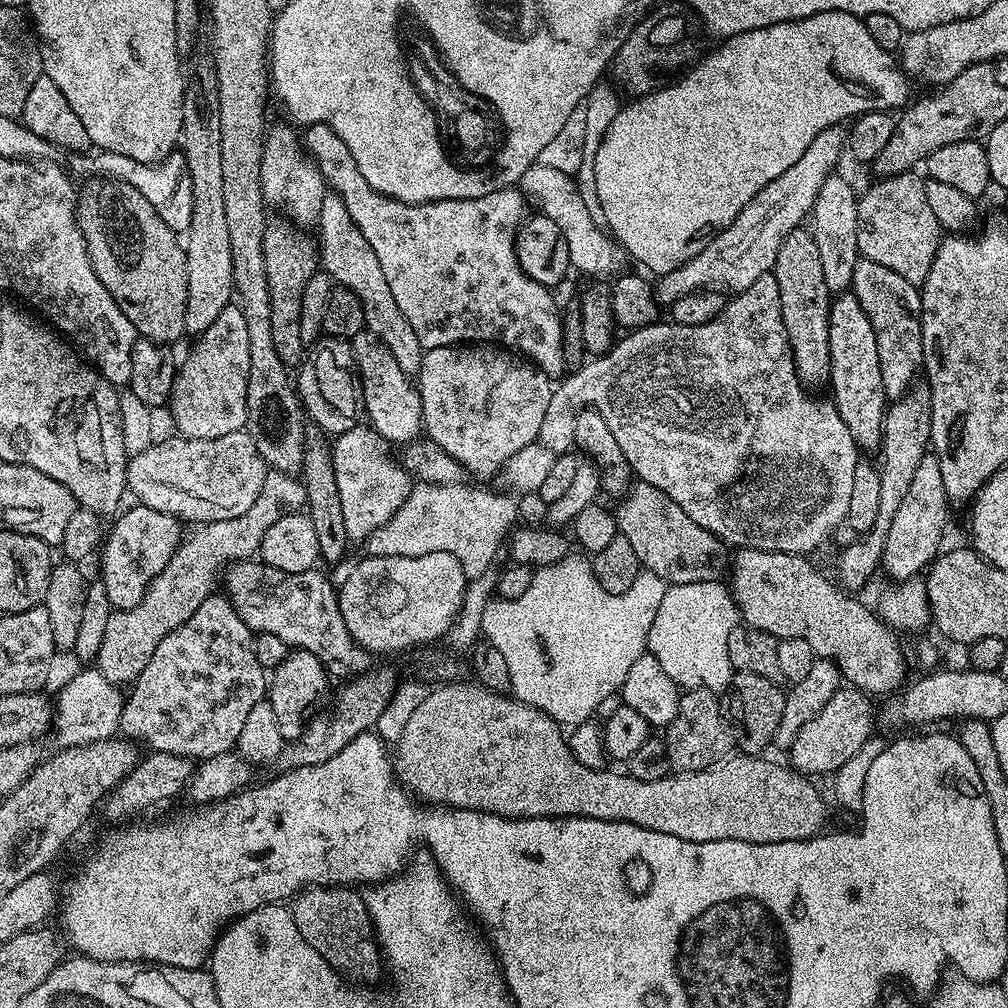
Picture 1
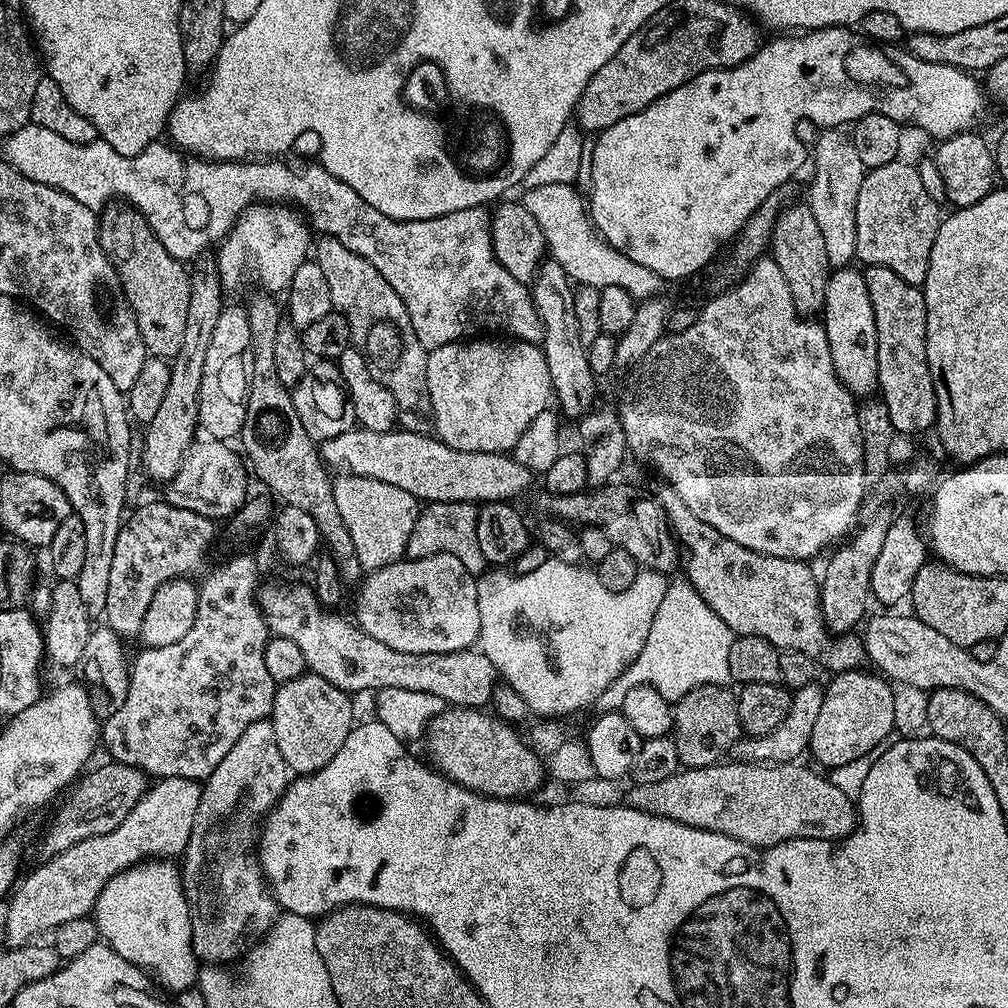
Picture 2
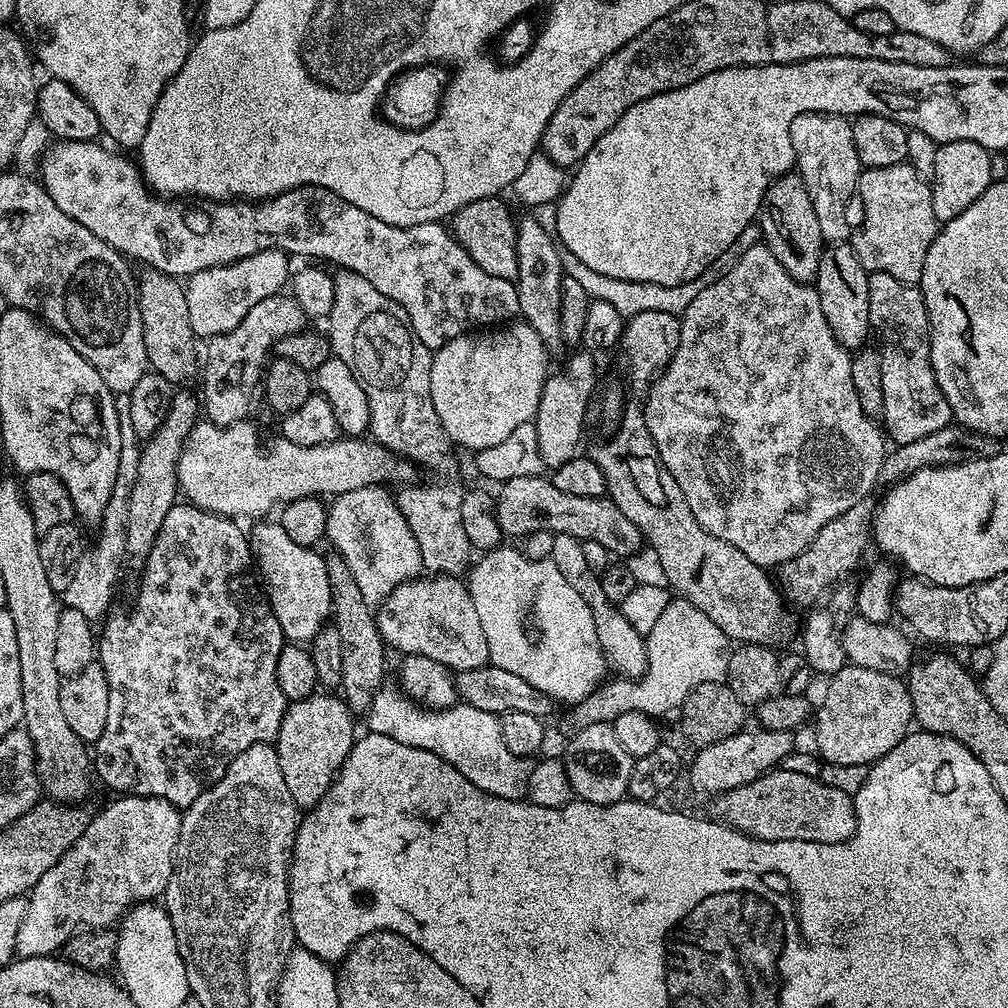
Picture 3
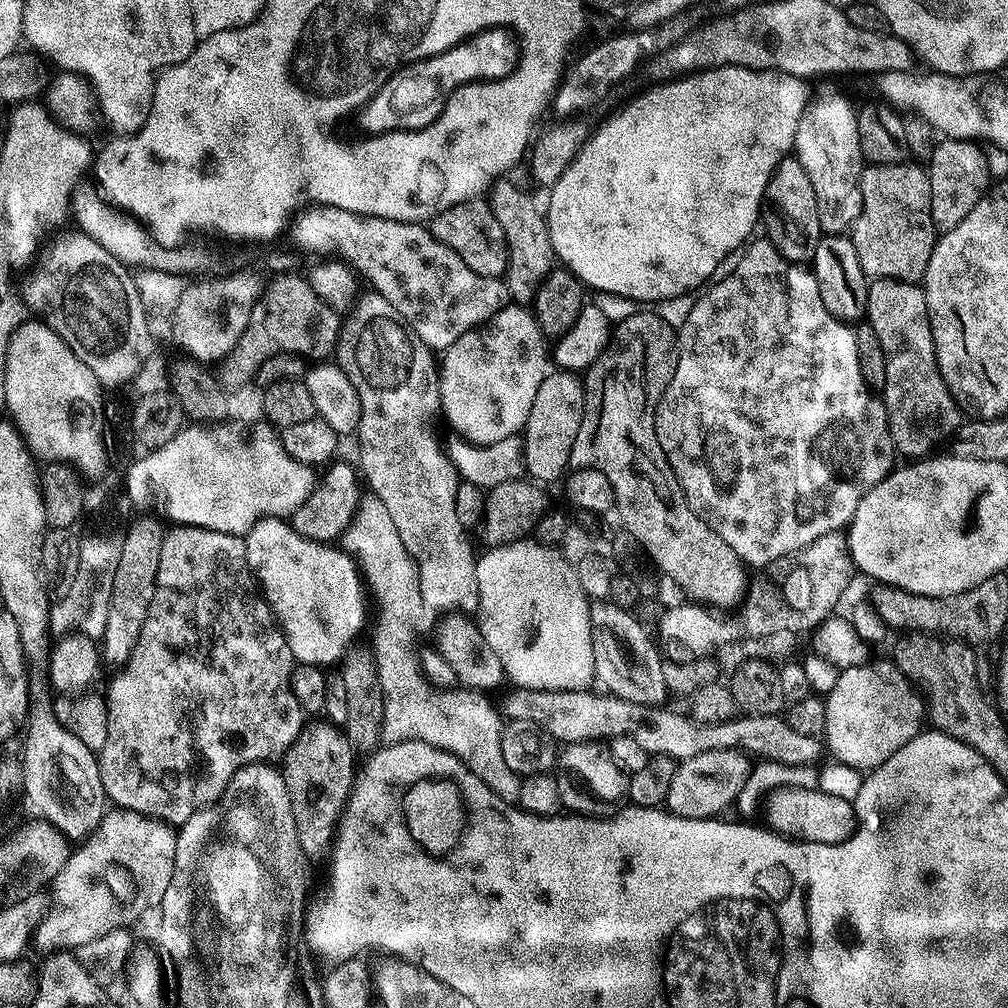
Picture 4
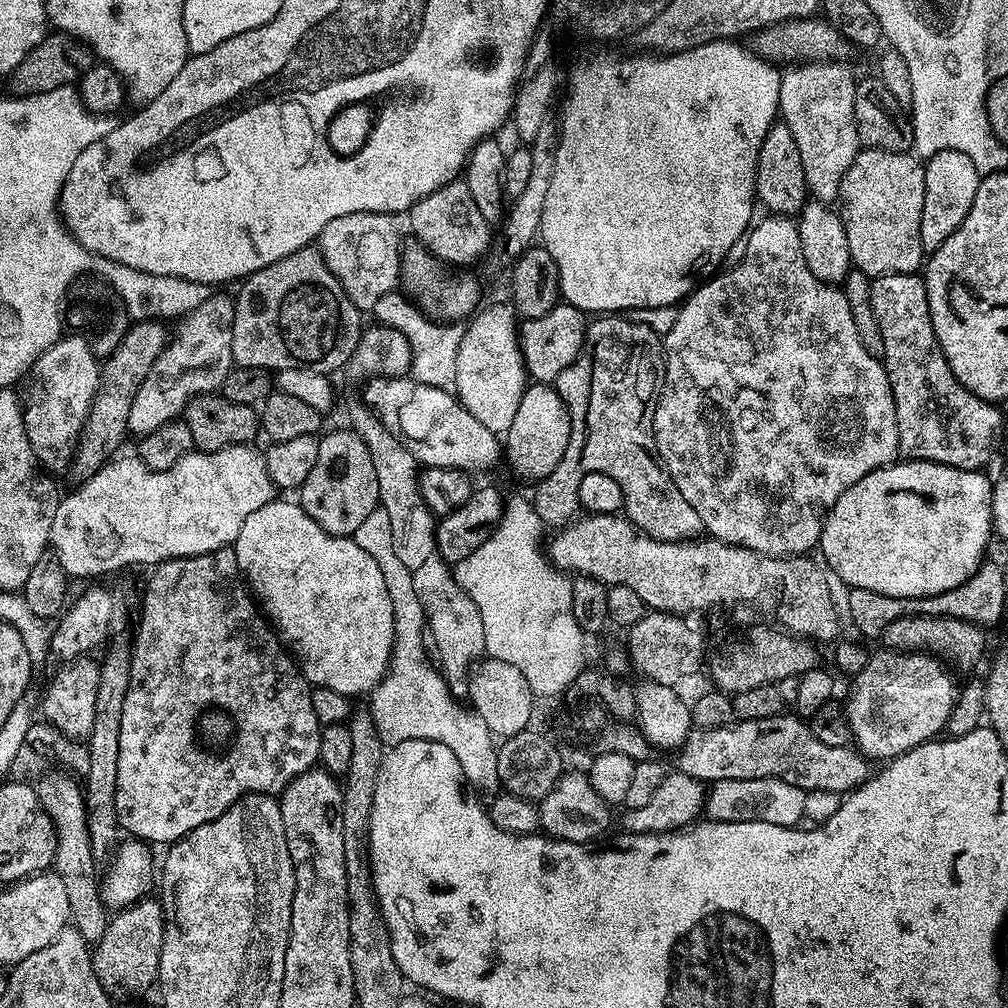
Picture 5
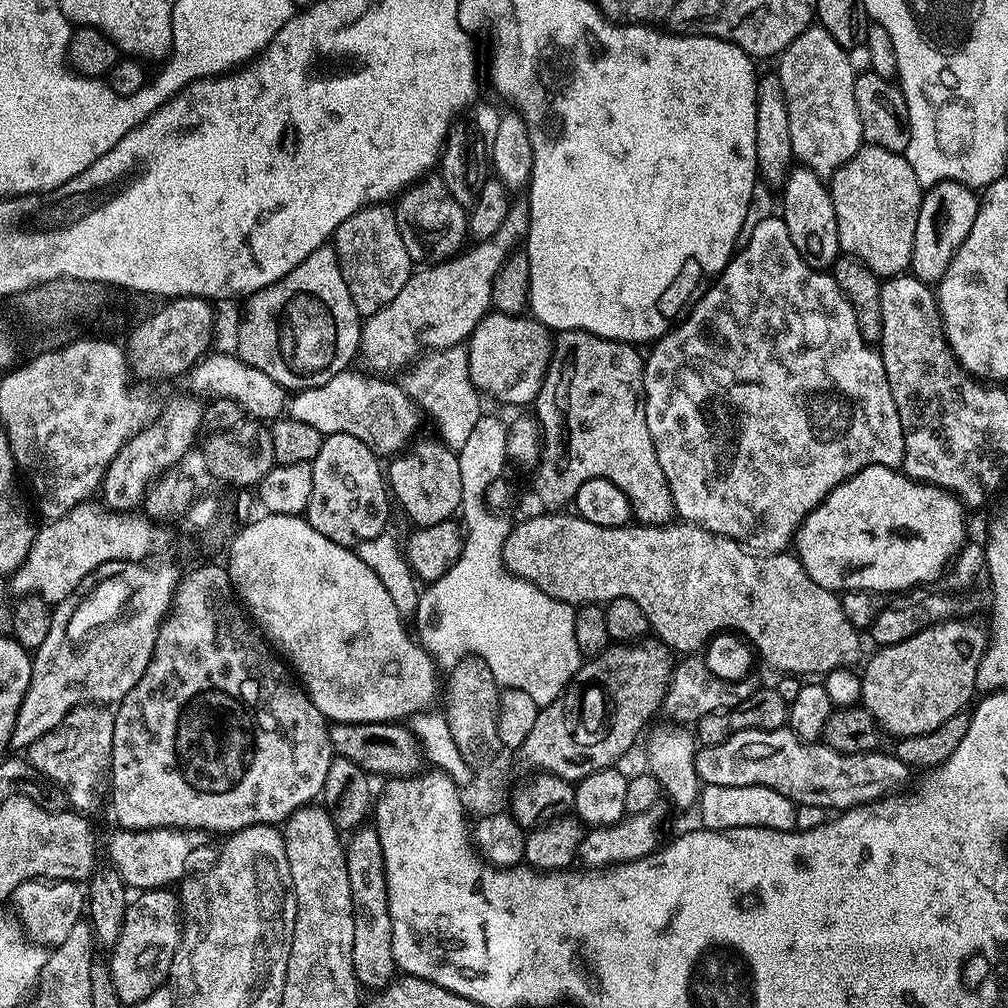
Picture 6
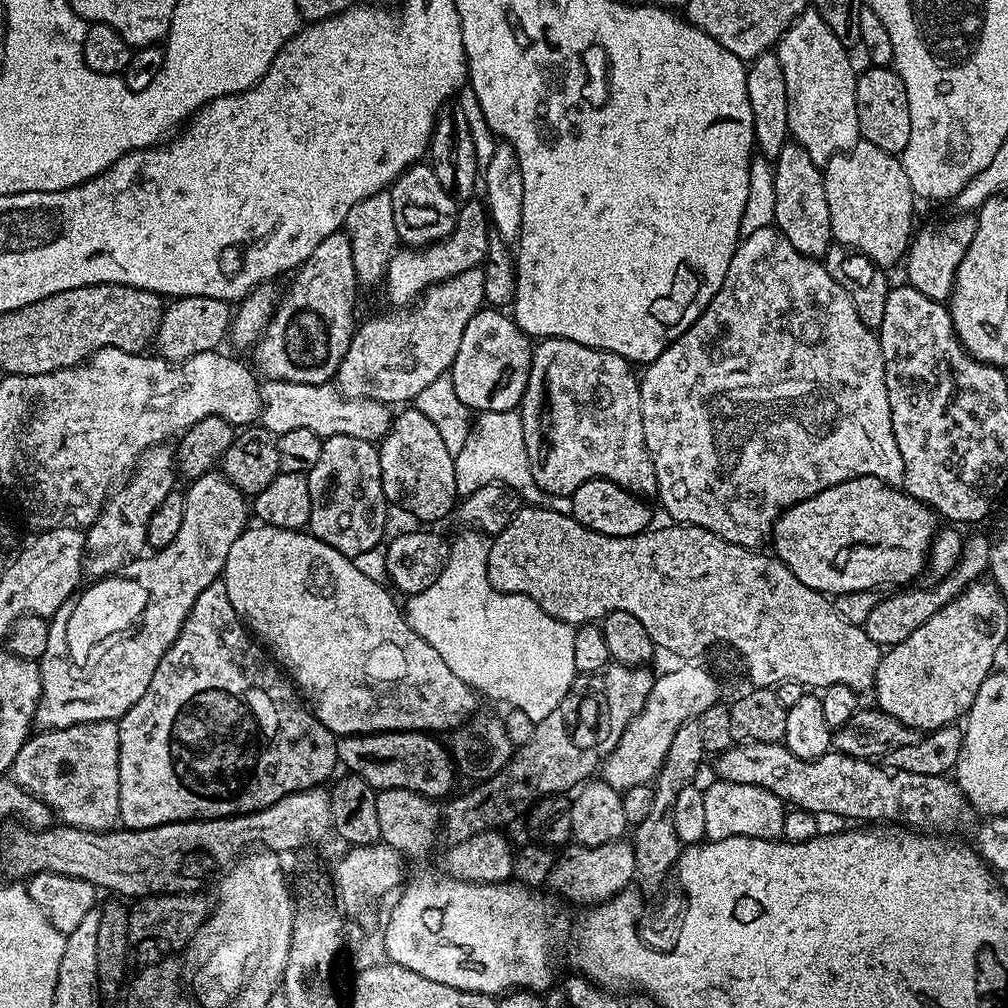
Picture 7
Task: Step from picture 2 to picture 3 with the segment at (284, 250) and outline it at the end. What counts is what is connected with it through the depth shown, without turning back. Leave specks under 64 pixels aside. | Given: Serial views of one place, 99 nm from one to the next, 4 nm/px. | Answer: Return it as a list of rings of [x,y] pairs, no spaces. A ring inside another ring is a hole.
[[[267,248],[253,256],[235,260],[233,264],[198,270],[198,274],[187,277],[184,293],[186,306],[190,306],[193,333],[200,338],[211,338],[234,330],[234,326],[238,326],[238,322],[242,322],[242,318],[250,314],[250,309],[262,302],[262,298],[277,295],[283,289],[280,287],[289,283],[288,260],[289,253],[281,252],[279,248]]]

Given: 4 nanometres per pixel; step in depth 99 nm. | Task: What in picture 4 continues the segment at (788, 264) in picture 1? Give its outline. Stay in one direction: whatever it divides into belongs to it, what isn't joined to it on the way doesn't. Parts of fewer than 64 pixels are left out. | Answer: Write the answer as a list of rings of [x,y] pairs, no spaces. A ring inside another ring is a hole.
[[[787,154],[777,162],[772,171],[768,185],[764,191],[762,205],[762,228],[765,228],[767,239],[782,255],[796,264],[804,264],[811,261],[814,250],[821,238],[820,223],[818,222],[818,198],[814,198],[814,185],[810,183],[810,174],[806,174],[806,166],[797,160],[795,155]]]

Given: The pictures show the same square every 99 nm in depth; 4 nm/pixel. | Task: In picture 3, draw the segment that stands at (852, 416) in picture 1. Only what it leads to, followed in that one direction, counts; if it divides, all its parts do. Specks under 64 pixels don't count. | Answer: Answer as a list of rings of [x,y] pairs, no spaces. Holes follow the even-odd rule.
[[[848,242],[828,244],[822,254],[822,262],[818,262],[814,287],[818,294],[818,302],[822,302],[822,314],[826,314],[826,322],[830,322],[830,330],[834,330],[834,338],[838,338],[841,346],[849,350],[859,350],[870,340],[872,323],[870,322],[869,275],[862,262],[858,262],[855,247]]]

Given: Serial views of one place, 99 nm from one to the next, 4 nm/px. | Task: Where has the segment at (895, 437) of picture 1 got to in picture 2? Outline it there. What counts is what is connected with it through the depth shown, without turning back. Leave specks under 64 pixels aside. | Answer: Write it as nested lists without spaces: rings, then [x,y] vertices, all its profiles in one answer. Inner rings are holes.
[[[888,510],[877,511],[873,516],[876,517],[860,530],[858,528],[847,542],[841,543],[831,553],[833,556],[829,558],[828,565],[824,568],[824,576],[822,572],[819,577],[820,605],[824,622],[836,634],[851,633],[855,629],[852,627],[865,619],[869,611],[868,600],[870,604],[873,599],[870,574],[874,574],[874,561],[877,560],[878,554],[882,554],[882,546],[886,542],[886,530],[890,530],[894,519],[893,513],[888,513]]]

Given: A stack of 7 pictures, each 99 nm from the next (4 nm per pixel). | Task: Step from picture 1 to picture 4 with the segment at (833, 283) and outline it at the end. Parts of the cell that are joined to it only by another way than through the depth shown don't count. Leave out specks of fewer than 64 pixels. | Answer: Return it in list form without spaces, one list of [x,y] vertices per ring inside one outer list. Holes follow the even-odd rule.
[[[820,92],[816,100],[809,99],[798,118],[794,155],[806,166],[806,174],[810,174],[814,185],[821,233],[847,233],[862,210],[860,174],[866,167],[854,104],[840,92]]]

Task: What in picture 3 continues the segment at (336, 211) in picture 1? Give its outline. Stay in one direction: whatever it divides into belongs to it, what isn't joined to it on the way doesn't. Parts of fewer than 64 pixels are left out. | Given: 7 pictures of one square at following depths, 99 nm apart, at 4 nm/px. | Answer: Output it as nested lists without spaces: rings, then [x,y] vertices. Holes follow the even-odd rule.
[[[342,268],[332,280],[334,300],[332,312],[326,317],[326,335],[332,341],[335,356],[354,370],[354,378],[366,390],[371,439],[413,465],[421,464],[440,476],[454,475],[454,445],[434,410],[434,398],[430,398],[433,349],[416,337],[408,325],[406,310],[366,282],[362,274]]]

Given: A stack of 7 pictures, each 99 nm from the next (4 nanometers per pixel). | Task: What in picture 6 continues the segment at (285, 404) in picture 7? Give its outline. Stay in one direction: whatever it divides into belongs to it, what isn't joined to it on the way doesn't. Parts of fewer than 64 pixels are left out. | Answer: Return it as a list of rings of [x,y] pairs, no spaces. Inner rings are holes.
[[[349,370],[340,372],[330,378],[330,382],[317,388],[301,388],[293,395],[296,396],[293,400],[291,397],[290,414],[298,421],[314,426],[314,430],[318,430],[324,437],[350,434],[366,442],[366,446],[370,446],[381,457],[391,457],[399,453],[405,447],[403,444],[411,438],[416,428],[418,408],[399,383],[391,384],[384,380],[388,378],[371,375],[363,376],[360,372]]]

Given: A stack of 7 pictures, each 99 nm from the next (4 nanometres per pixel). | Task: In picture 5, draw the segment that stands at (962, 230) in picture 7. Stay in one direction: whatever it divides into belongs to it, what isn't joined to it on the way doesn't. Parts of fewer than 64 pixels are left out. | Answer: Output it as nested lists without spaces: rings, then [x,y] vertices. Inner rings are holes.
[[[944,150],[927,159],[924,177],[926,198],[922,202],[922,246],[925,253],[931,254],[942,246],[942,242],[946,242],[946,238],[950,238],[950,234],[954,234],[954,230],[958,230],[958,226],[962,226],[970,214],[982,173],[961,152]]]

